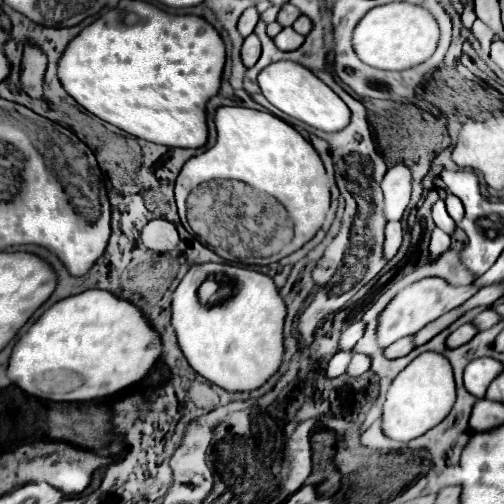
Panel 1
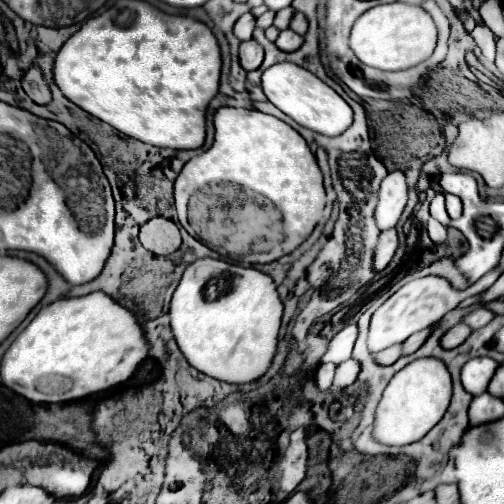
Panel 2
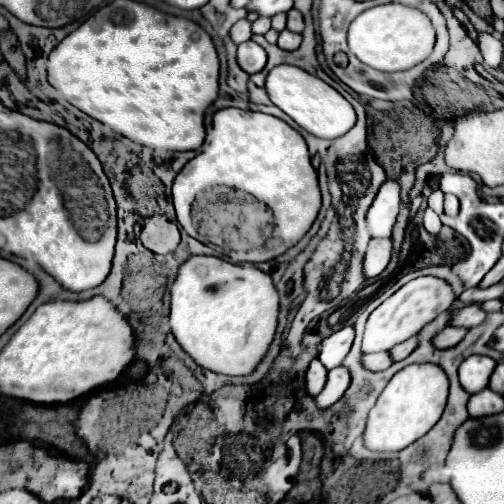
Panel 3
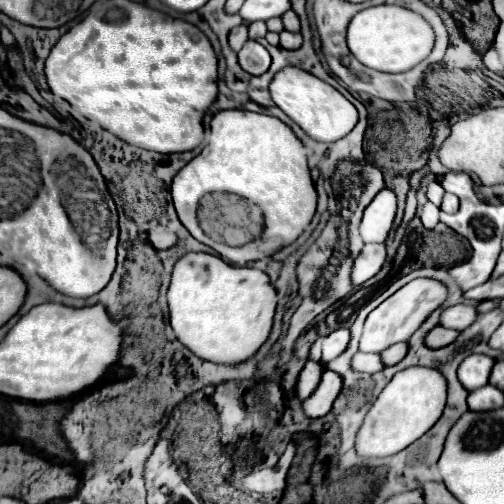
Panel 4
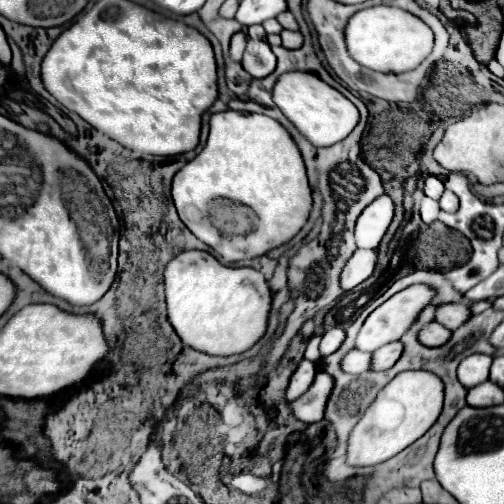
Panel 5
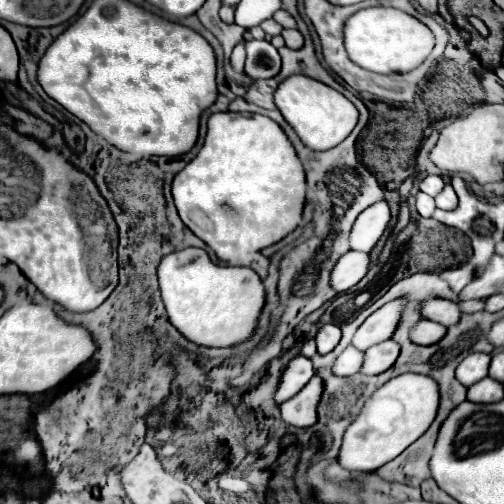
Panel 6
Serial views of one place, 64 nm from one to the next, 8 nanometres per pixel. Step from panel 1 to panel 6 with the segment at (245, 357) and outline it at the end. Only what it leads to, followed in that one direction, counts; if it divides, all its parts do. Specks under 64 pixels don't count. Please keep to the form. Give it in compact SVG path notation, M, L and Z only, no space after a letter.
M200 248L166 254L158 264L158 282L172 326L202 346L224 348L248 340L264 304L264 286L254 270L216 266Z

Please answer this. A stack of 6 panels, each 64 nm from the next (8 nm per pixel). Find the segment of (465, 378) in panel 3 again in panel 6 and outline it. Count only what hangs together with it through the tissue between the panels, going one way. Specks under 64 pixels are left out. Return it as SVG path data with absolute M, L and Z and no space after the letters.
M468 354L464 362L460 362L456 368L458 382L464 384L466 388L472 386L474 382L488 376L488 364L490 364L490 354Z

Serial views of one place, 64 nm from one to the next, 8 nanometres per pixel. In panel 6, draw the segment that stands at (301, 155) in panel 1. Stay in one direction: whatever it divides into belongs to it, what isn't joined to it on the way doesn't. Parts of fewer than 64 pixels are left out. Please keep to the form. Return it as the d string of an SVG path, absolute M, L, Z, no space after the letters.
M220 112L208 118L204 146L198 156L176 174L172 196L182 222L204 240L222 262L230 262L276 244L298 226L304 208L304 170L294 146L274 120L260 114Z

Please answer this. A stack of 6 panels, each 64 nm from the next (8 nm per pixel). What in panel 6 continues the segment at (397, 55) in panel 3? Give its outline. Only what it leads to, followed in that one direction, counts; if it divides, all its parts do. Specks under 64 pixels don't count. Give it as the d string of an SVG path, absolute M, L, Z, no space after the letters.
M364 8L352 14L344 26L344 42L348 56L364 70L378 74L410 72L418 68L434 48L434 34L420 20L394 8Z

